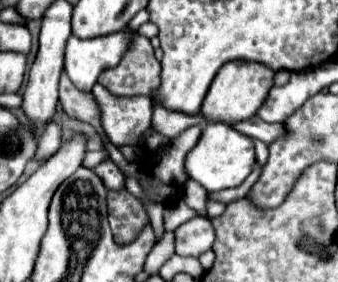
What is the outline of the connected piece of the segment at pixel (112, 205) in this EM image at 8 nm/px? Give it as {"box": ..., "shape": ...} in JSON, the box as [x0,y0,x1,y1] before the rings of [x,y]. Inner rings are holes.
{"box":[107,190,149,244],"shape":[[[109,190],[107,202],[109,202],[109,224],[115,242],[119,244],[131,242],[149,220],[143,204],[127,190],[121,192]]]}

